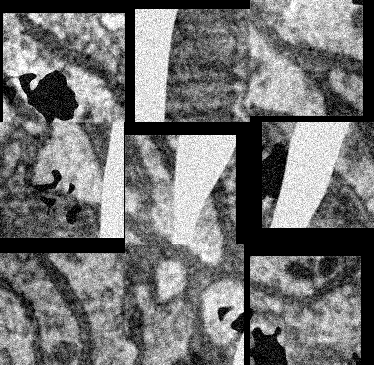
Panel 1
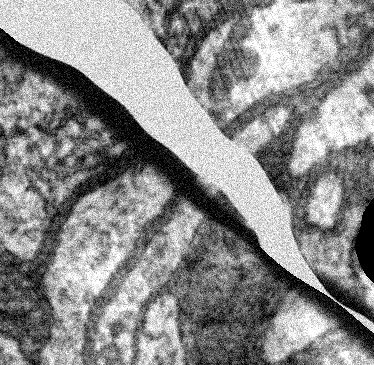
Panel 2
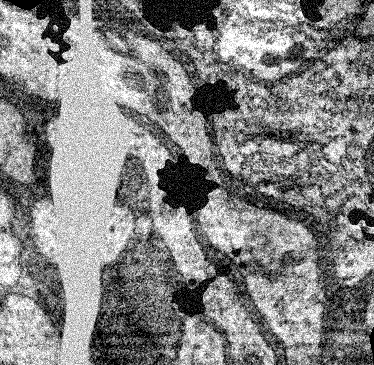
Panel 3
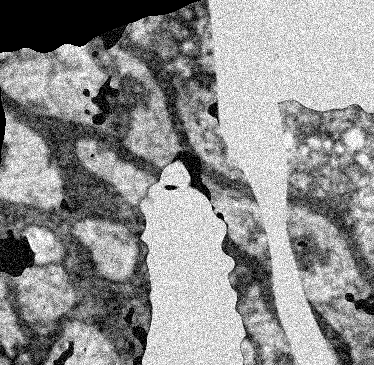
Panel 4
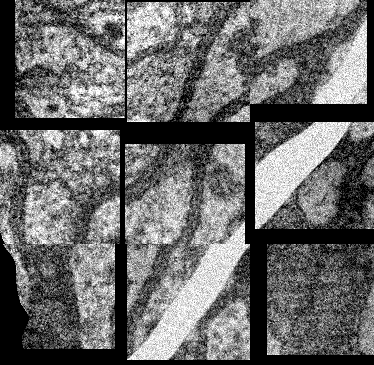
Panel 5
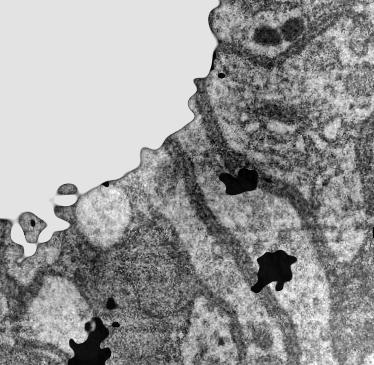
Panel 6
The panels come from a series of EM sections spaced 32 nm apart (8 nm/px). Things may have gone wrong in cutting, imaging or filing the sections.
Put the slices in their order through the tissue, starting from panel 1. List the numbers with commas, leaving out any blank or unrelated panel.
1, 2, 6, 3, 5, 4

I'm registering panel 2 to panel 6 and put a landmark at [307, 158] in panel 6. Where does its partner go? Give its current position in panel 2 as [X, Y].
[60, 159]

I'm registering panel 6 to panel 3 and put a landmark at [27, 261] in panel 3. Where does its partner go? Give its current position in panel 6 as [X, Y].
[71, 240]

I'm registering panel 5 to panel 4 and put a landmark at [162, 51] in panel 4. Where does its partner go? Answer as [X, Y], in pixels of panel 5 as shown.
[209, 10]

